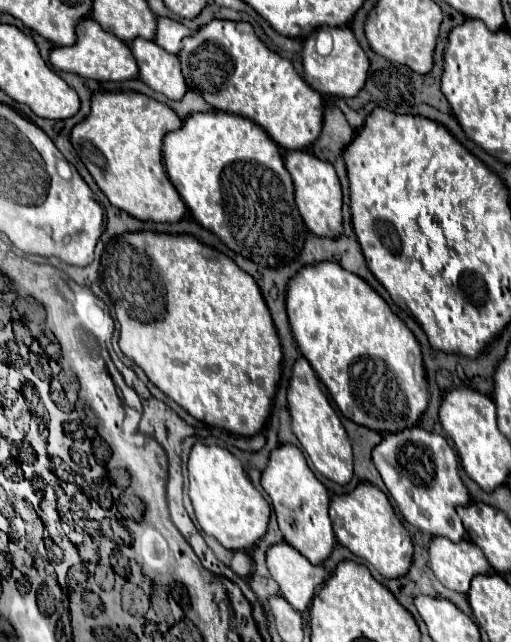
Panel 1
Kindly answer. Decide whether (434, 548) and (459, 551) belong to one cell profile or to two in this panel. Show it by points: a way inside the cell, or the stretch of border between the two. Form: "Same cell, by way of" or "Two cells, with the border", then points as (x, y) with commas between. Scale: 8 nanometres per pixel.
Same cell, by way of (446, 548)

